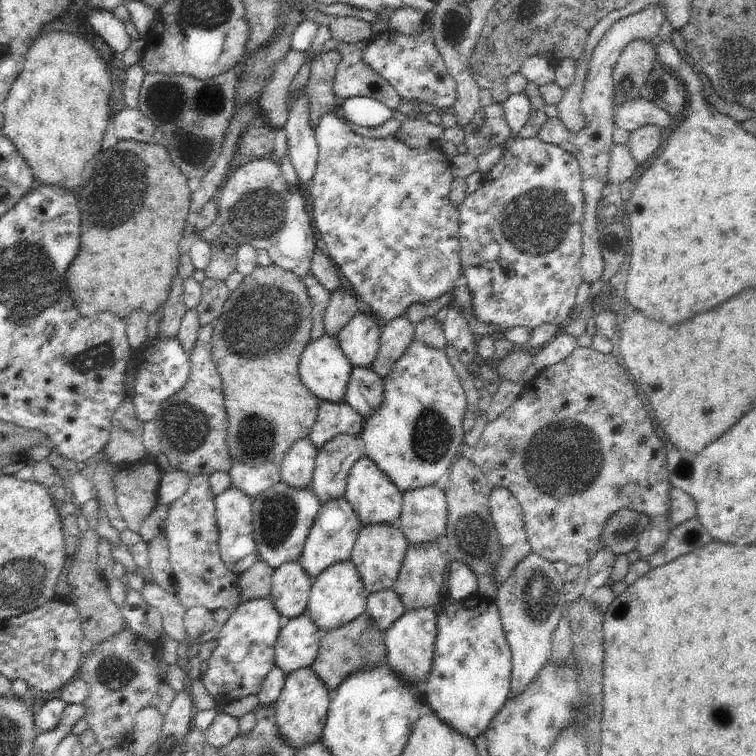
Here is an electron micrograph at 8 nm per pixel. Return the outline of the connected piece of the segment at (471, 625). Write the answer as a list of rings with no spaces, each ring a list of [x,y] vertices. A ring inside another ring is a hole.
[[[479,592],[451,604],[437,616],[437,635],[434,644],[433,665],[423,687],[426,709],[451,726],[463,737],[475,740],[484,735],[492,719],[498,716],[511,692],[511,650],[503,629],[499,608],[492,598]]]

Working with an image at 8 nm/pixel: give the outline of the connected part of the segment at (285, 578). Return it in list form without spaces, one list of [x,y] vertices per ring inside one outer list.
[[[299,560],[283,564],[273,572],[269,599],[284,621],[295,619],[306,612],[311,584]]]

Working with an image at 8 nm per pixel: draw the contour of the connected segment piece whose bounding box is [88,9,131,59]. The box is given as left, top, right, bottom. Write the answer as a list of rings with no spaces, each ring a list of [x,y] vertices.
[[[90,9],[88,14],[89,24],[92,28],[104,38],[116,58],[121,57],[122,52],[130,46],[131,42],[124,23],[116,19],[112,11]]]

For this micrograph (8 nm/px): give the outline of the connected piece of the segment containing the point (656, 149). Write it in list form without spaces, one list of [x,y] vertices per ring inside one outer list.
[[[646,125],[631,132],[628,145],[638,165],[645,163],[648,158],[657,156],[661,151],[664,141],[660,129],[656,125]]]

